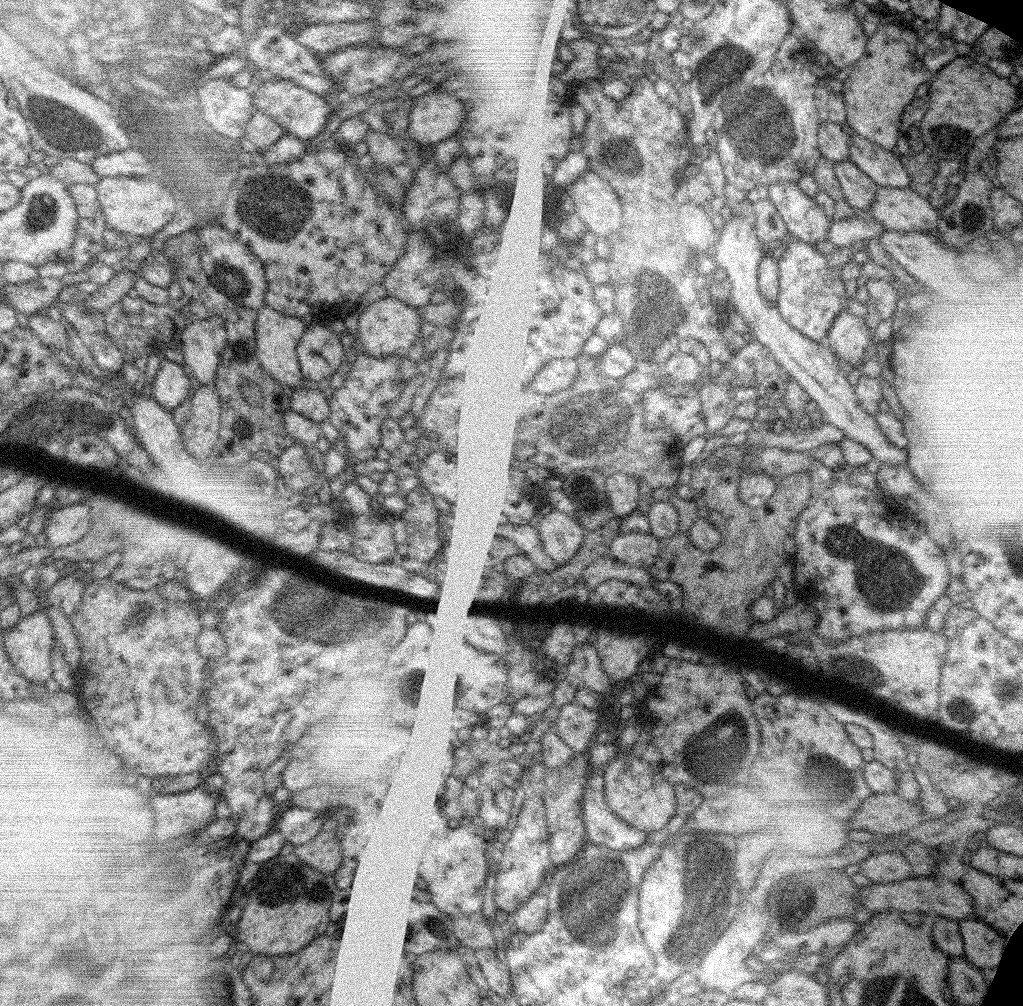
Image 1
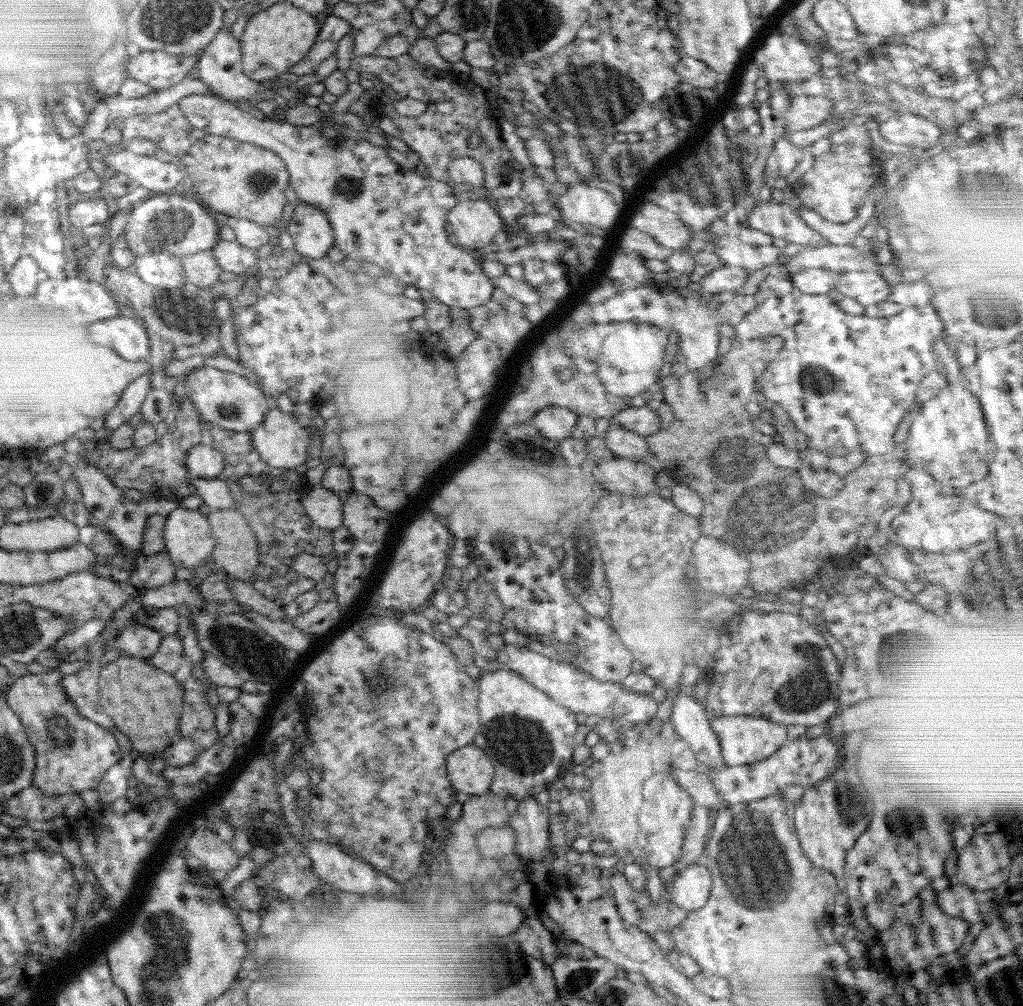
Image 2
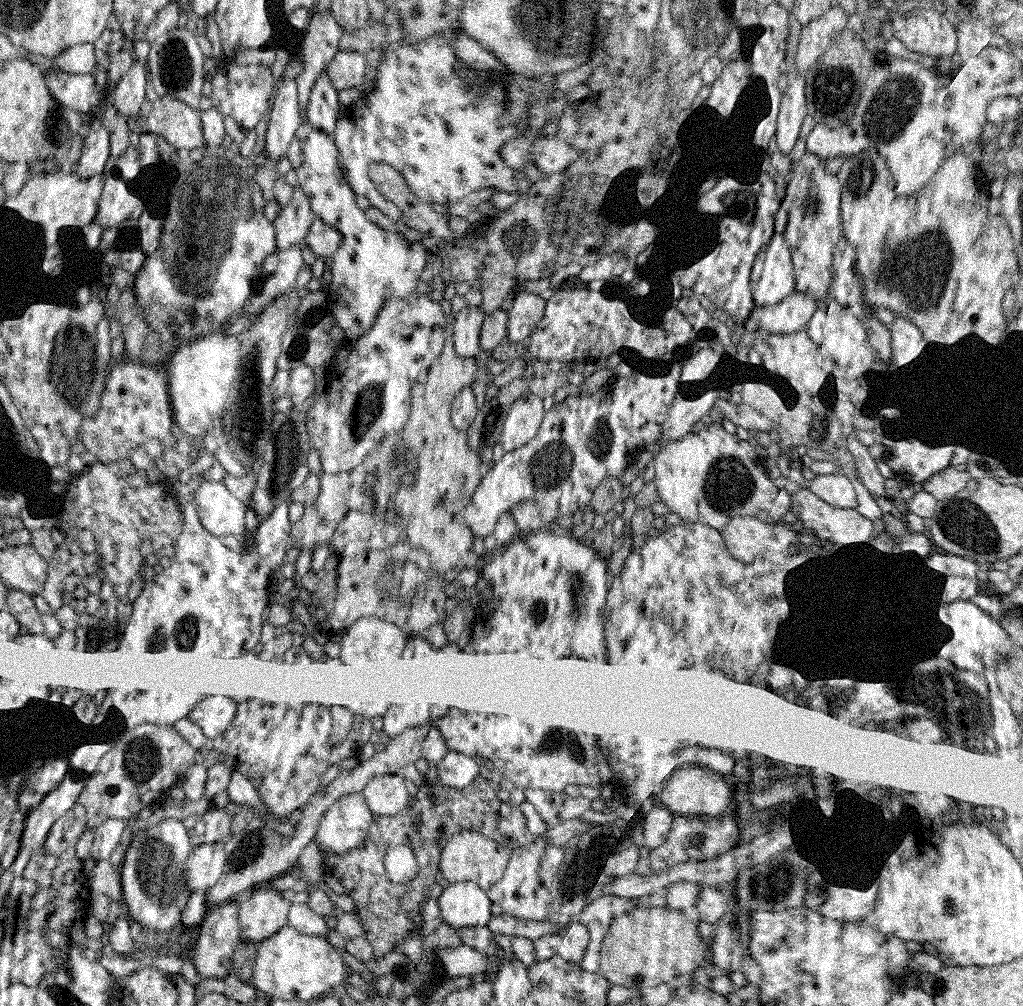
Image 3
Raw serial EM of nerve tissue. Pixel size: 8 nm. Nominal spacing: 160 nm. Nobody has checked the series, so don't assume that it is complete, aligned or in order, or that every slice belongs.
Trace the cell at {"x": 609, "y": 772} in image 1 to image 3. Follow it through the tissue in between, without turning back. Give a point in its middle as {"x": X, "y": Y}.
{"x": 772, "y": 273}

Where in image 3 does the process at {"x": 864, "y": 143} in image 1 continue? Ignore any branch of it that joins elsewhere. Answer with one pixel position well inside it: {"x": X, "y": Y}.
{"x": 96, "y": 151}

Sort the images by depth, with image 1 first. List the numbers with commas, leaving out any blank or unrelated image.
1, 2, 3

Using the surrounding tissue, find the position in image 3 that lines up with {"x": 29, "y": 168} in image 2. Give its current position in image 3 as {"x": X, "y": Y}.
{"x": 69, "y": 984}

